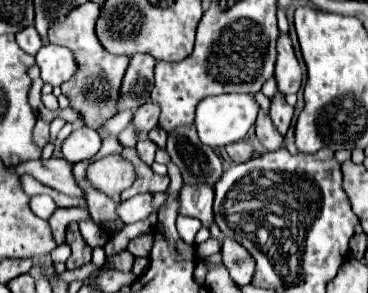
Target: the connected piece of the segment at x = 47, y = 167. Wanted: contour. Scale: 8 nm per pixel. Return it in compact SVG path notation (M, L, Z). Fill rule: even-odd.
M50 158L50 160L26 160L22 164L18 164L16 174L32 174L36 180L40 180L42 184L68 194L68 196L76 196L76 198L84 198L82 196L82 188L78 186L78 182L72 176L72 164L64 158Z

